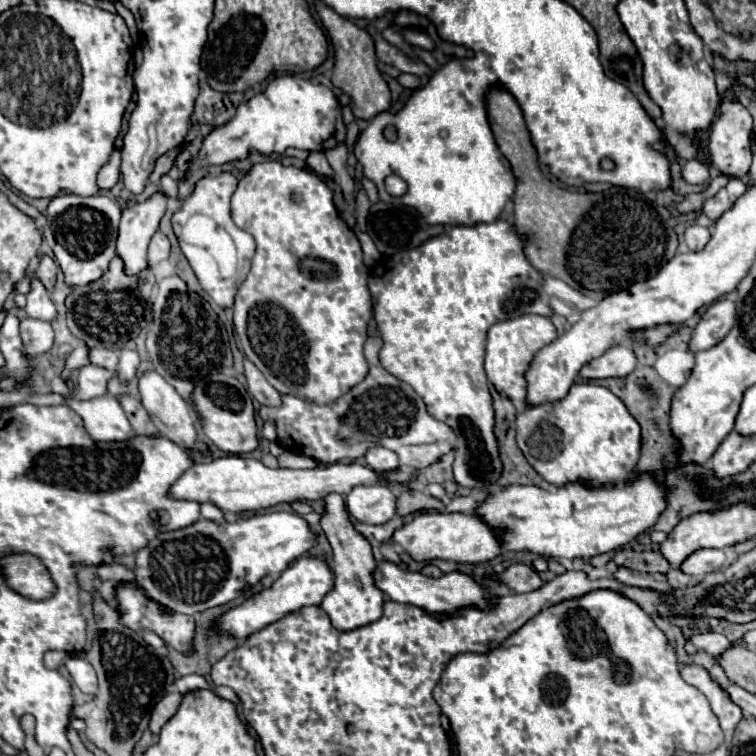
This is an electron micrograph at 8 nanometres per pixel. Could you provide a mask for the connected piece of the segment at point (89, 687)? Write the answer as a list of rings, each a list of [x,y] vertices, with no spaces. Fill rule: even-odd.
[[[72,656],[66,660],[66,668],[72,676],[72,682],[84,692],[84,694],[96,694],[98,692],[98,678],[92,668],[92,664],[80,656]]]

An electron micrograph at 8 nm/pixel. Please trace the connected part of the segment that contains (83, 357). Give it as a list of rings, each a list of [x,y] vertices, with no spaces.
[[[80,346],[80,348],[76,348],[76,350],[70,354],[70,358],[66,360],[62,378],[68,380],[74,370],[78,370],[78,368],[82,368],[82,366],[86,366],[86,364],[88,364],[88,348],[86,348],[86,346]]]

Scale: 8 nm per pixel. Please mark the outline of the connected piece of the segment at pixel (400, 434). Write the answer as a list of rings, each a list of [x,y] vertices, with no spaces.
[[[370,336],[364,344],[364,356],[370,366],[368,376],[332,404],[318,406],[286,394],[282,396],[280,408],[262,406],[260,416],[276,422],[280,444],[294,454],[334,464],[352,462],[364,456],[366,448],[380,442],[380,446],[398,454],[402,466],[418,470],[436,464],[442,454],[450,452],[456,444],[454,430],[446,422],[440,422],[428,414],[424,400],[412,390],[412,386],[384,370],[378,356],[380,350],[382,338]]]

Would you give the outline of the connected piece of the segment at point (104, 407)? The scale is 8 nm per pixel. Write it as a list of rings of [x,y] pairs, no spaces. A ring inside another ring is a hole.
[[[112,396],[92,398],[92,400],[70,400],[68,398],[66,404],[82,416],[84,428],[88,430],[92,440],[124,442],[134,436],[134,430],[120,402]]]

